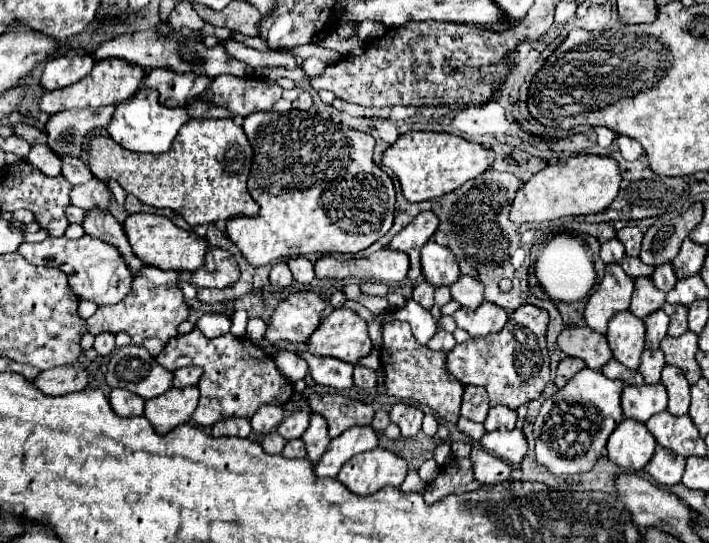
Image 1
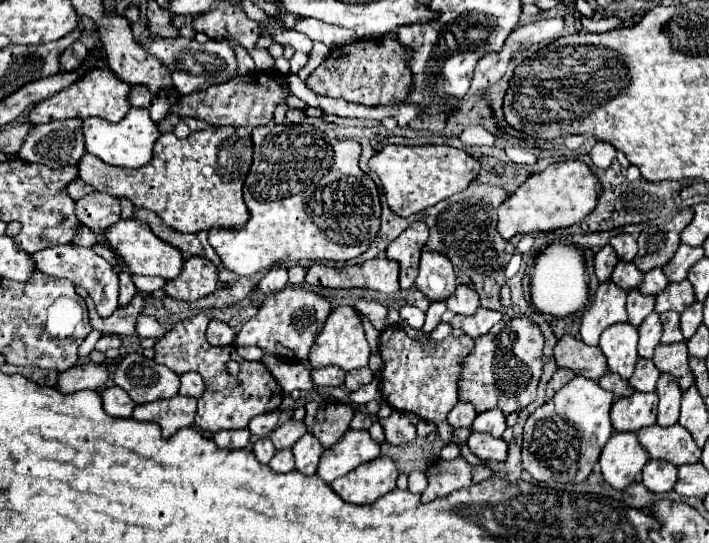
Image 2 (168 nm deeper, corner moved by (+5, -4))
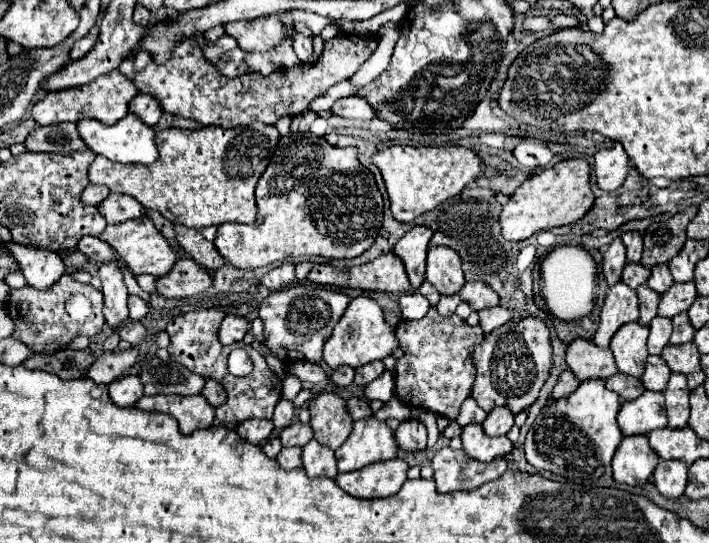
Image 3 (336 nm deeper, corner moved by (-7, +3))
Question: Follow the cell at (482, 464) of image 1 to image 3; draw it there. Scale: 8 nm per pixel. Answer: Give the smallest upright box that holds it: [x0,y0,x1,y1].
[396,309,484,421]

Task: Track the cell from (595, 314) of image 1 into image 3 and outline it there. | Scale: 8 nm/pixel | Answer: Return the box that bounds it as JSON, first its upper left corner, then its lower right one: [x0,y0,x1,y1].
[594,281,638,347]

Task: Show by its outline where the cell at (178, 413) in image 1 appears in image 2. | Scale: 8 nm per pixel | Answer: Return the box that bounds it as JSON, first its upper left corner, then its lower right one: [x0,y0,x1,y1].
[132,396,196,438]

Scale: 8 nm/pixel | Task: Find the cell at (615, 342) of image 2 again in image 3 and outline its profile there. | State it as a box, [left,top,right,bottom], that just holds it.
[610,323,648,377]

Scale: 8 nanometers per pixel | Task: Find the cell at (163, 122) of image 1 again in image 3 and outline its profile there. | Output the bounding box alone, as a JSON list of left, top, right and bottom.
[78,113,158,163]

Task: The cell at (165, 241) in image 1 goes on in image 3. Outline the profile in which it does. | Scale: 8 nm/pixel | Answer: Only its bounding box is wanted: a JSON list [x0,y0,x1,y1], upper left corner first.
[100,217,178,277]

